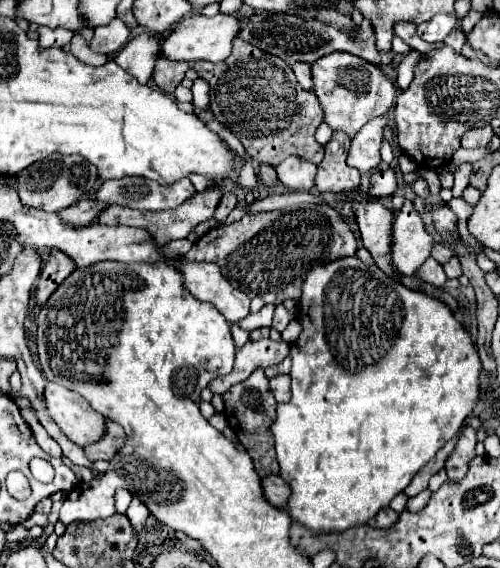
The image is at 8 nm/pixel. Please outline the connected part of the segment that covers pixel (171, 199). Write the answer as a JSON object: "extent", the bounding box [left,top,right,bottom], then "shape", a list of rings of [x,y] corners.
{"extent":[96,177,196,211],"shape":[[[130,177],[102,183],[96,199],[110,205],[126,205],[130,209],[160,211],[174,209],[194,195],[196,189],[188,179],[182,179],[182,183],[174,183],[174,187],[158,187],[158,183],[150,183],[150,179]]]}

